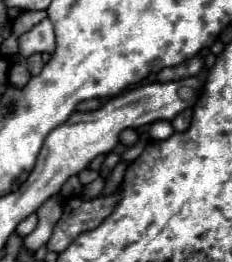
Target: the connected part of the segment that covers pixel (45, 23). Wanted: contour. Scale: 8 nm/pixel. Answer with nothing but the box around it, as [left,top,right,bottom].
[19,17,55,57]

